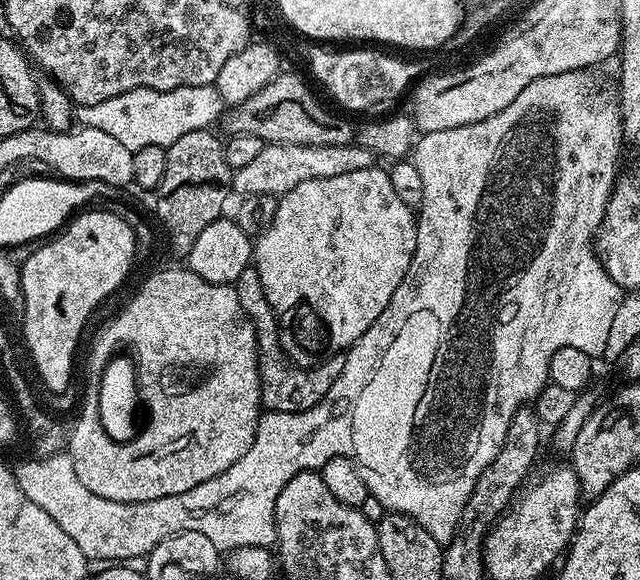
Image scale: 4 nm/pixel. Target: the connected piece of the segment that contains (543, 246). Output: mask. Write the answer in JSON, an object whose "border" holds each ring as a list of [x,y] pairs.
{"border":[[[589,69],[570,70],[560,75],[544,76],[528,84],[512,104],[494,116],[489,116],[479,123],[468,124],[464,127],[448,128],[444,131],[423,133],[415,141],[412,149],[412,161],[420,172],[423,185],[423,198],[420,209],[416,214],[418,227],[416,228],[416,252],[410,255],[408,268],[402,275],[400,284],[392,292],[392,300],[386,302],[384,312],[376,316],[376,324],[360,336],[349,350],[345,351],[346,363],[344,372],[336,376],[336,384],[328,388],[326,398],[320,400],[312,408],[304,412],[276,412],[275,410],[263,413],[258,419],[256,436],[252,440],[252,448],[232,464],[220,476],[212,480],[204,480],[204,484],[196,484],[188,492],[180,492],[176,496],[160,496],[160,500],[147,502],[117,502],[104,500],[104,496],[96,496],[96,492],[88,492],[84,484],[76,476],[76,468],[72,468],[69,453],[50,455],[47,458],[27,457],[27,462],[16,466],[16,477],[24,496],[32,500],[32,504],[40,504],[72,540],[80,547],[80,552],[89,560],[104,560],[108,564],[125,560],[128,556],[145,558],[160,540],[169,534],[178,534],[182,530],[200,532],[216,544],[220,552],[229,552],[248,548],[249,546],[273,547],[276,542],[276,496],[284,492],[284,484],[292,480],[305,470],[321,471],[333,457],[348,457],[358,467],[359,474],[367,485],[369,493],[380,504],[384,504],[387,511],[395,514],[407,514],[414,518],[433,538],[440,543],[451,542],[458,533],[458,525],[462,519],[464,508],[468,504],[468,496],[472,496],[472,488],[476,488],[476,480],[480,480],[480,472],[496,460],[504,440],[508,436],[508,424],[516,412],[523,409],[541,392],[550,382],[550,361],[560,348],[580,348],[580,352],[591,356],[602,356],[605,352],[608,332],[611,331],[612,320],[615,319],[616,310],[620,306],[624,291],[608,276],[596,253],[595,238],[598,225],[606,211],[610,193],[614,190],[614,180],[619,173],[618,157],[622,154],[624,139],[622,137],[622,111],[618,109],[617,101],[597,102],[590,98]]]}

